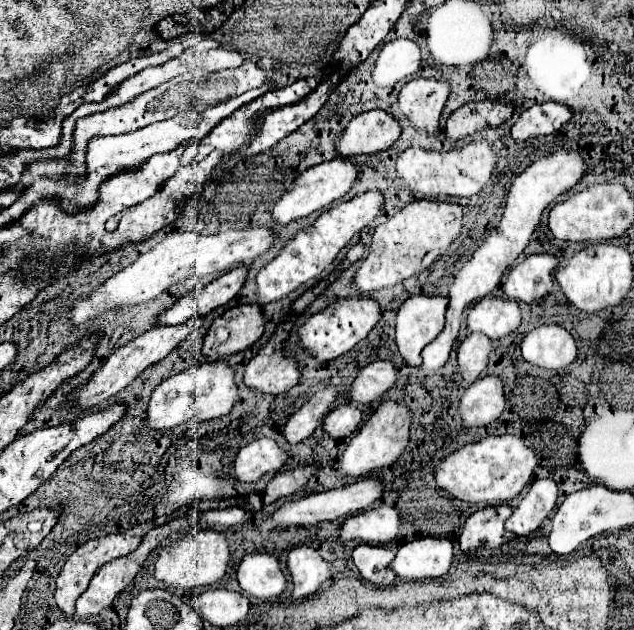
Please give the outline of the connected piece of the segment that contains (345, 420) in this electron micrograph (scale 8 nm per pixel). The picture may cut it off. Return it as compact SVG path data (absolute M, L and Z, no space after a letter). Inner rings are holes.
M340 405L336 409L332 409L324 421L322 421L322 429L332 437L332 439L342 439L352 435L362 421L362 411L354 405Z

